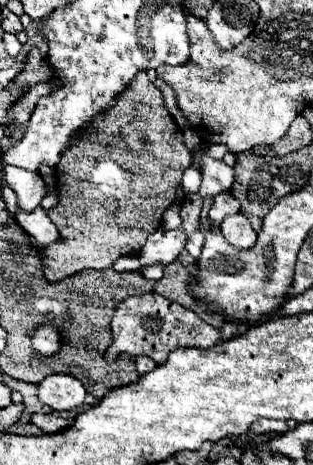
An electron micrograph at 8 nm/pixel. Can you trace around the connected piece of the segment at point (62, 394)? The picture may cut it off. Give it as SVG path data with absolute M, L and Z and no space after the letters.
M54 374L50 378L44 378L38 384L38 388L40 388L38 398L56 412L74 410L84 404L86 390L78 378L66 374Z

